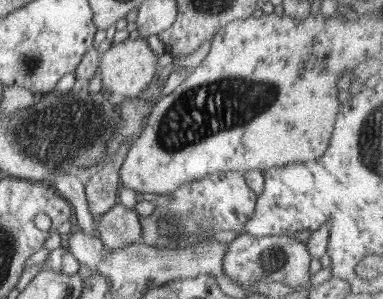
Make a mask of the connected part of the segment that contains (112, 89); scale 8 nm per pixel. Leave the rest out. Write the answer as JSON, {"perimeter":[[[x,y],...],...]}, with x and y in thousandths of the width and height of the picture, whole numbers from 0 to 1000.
{"perimeter":[[[326,130],[321,140],[295,144],[290,157],[264,181],[258,244],[272,301],[282,311],[311,311],[332,324],[350,324],[376,301],[410,261],[418,221],[410,187],[384,147],[384,130]]]}

